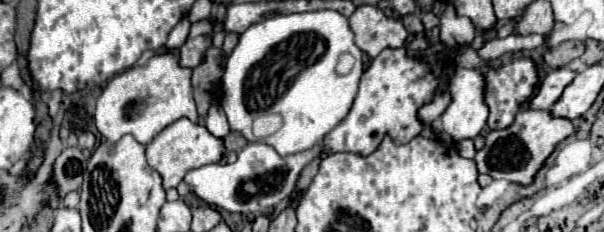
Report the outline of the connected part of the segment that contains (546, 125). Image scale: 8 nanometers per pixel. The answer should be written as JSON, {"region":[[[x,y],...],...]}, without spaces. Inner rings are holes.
{"region":[[[522,109],[516,115],[516,121],[508,129],[490,131],[486,135],[486,145],[480,149],[474,157],[478,171],[488,173],[494,179],[506,179],[510,183],[518,183],[522,187],[532,185],[536,173],[544,167],[550,153],[556,149],[560,141],[570,137],[574,133],[574,123],[570,119],[554,117],[550,109],[546,111],[534,111],[534,109]]]}

